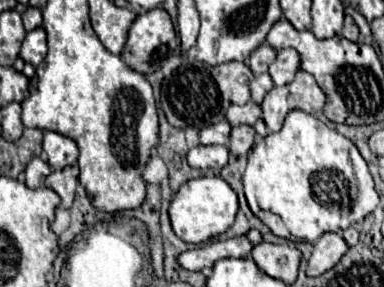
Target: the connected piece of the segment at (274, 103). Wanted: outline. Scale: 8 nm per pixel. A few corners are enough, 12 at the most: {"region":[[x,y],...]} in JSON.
{"region":[[303,70],[291,84],[271,88],[263,120],[279,132],[289,110],[321,112],[325,94]]}

